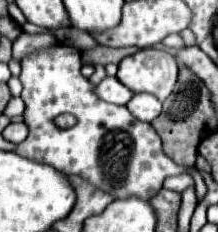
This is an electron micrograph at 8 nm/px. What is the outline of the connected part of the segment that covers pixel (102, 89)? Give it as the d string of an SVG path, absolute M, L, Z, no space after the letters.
M105 77L99 85L95 85L95 95L101 101L115 105L127 105L129 99L133 97L133 93L125 85L121 85L117 77Z

